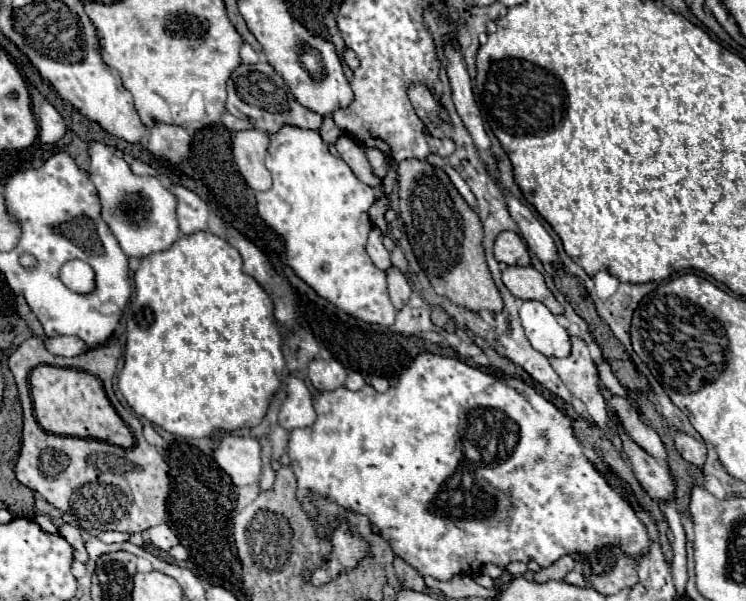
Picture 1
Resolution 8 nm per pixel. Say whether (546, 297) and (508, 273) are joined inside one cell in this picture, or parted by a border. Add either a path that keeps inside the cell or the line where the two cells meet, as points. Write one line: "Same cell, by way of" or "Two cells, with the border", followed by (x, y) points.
Same cell, by way of (538, 288)

